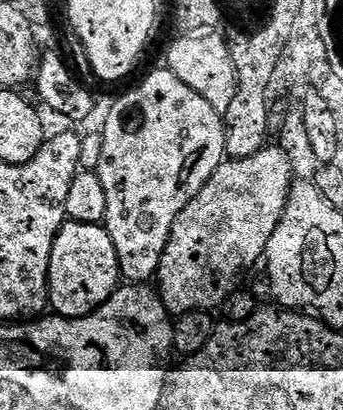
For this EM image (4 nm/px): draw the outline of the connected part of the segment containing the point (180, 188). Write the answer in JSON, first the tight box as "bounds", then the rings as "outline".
{"bounds":[96,68,227,284],"outline":[[[168,68],[161,69],[152,71],[135,90],[120,95],[111,104],[106,127],[102,130],[102,151],[98,154],[96,167],[100,184],[108,196],[136,198],[136,210],[132,214],[126,210],[130,204],[120,206],[124,208],[124,212],[120,212],[120,224],[136,224],[136,238],[124,242],[118,240],[116,244],[116,248],[122,252],[118,258],[121,277],[130,284],[146,284],[149,278],[151,281],[157,275],[173,222],[227,157],[223,115],[215,112],[206,100],[192,92],[192,88],[188,88]]]}

